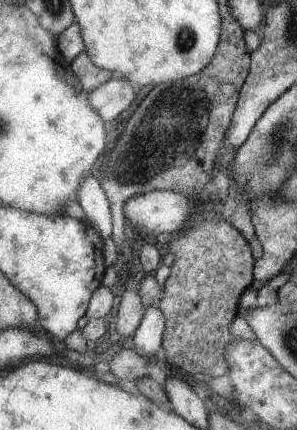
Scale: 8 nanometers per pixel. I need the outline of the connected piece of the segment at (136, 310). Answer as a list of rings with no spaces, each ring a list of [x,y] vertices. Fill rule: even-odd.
[[[129,286],[121,296],[116,318],[116,329],[121,338],[133,336],[146,311],[141,295]]]

